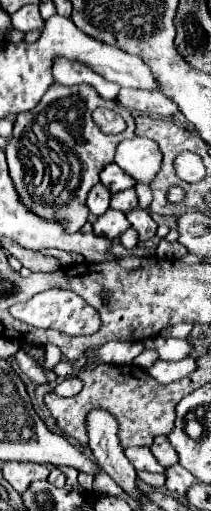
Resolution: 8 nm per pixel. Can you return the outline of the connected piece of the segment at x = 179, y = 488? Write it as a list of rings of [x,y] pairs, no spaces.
[[[172,465],[172,467],[166,467],[166,483],[164,487],[170,491],[170,493],[176,493],[176,495],[184,495],[188,491],[188,487],[194,483],[194,475],[190,475],[184,467],[180,465]]]

